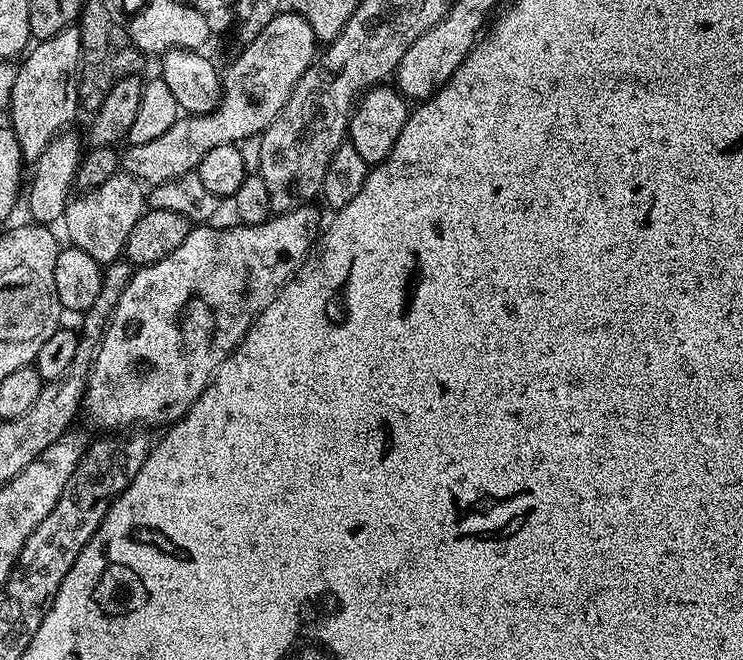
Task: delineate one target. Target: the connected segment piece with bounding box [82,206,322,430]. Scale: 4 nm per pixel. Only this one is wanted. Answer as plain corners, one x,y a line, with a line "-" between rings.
312,206
295,208
289,212
273,215
258,225
240,222
236,224
237,228
196,226
188,233
186,242
182,242
182,246
174,250
174,254
153,264
137,267
133,271
126,290
122,290
122,298
118,298
111,318
108,319
108,329
104,331
104,337
100,339
100,348
96,351
96,357
92,363
92,373
88,375
88,389
84,392
82,412
85,417
88,415
89,422
96,428
104,428
100,430
124,430
129,426
146,426
146,418
140,418
140,416
148,416
166,404
172,404
172,402
193,404
202,394
202,390
206,390
206,386
212,381
212,375
218,370
221,362
239,346
241,338
248,332
248,327
256,321
257,315
280,293
280,289
295,276
296,271
308,259
322,232
322,220
320,224
320,216
314,209
315,207

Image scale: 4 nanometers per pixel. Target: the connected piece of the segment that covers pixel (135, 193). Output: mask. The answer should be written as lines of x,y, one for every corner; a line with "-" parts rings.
119,172
80,196
69,203
62,218
71,239
69,241
75,247
85,250
102,266
113,263
121,257
134,222
138,222
138,218
142,218
146,211
145,185
129,174

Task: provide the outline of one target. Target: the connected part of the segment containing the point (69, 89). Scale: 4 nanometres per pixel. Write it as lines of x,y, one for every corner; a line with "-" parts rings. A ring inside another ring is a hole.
69,26
50,38
33,43
19,61
14,94
10,94
6,115
12,119
10,127
18,138
25,161
35,162
49,142
65,131
78,113
76,80
79,52
79,30
76,26

